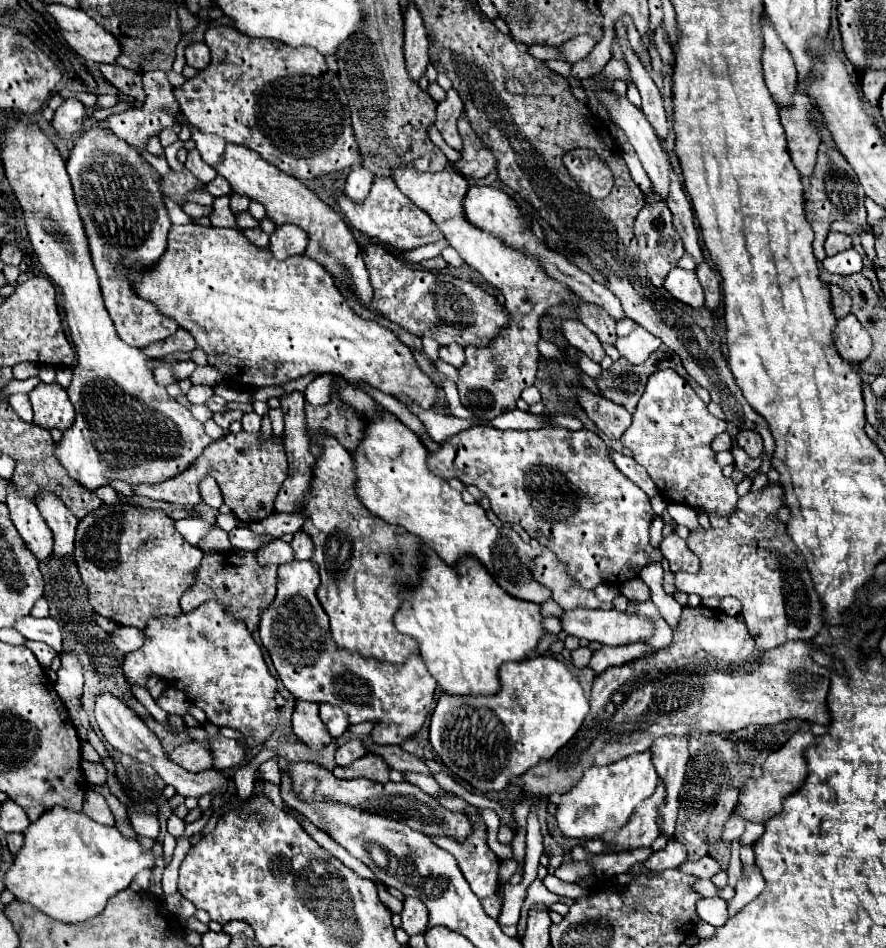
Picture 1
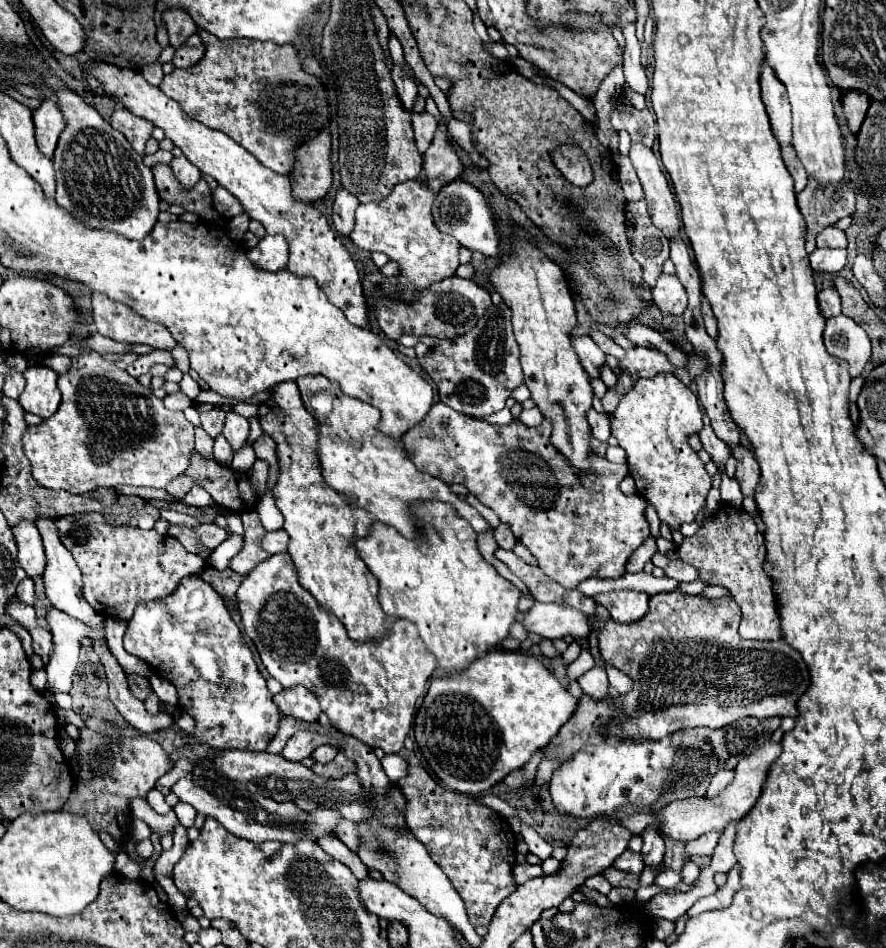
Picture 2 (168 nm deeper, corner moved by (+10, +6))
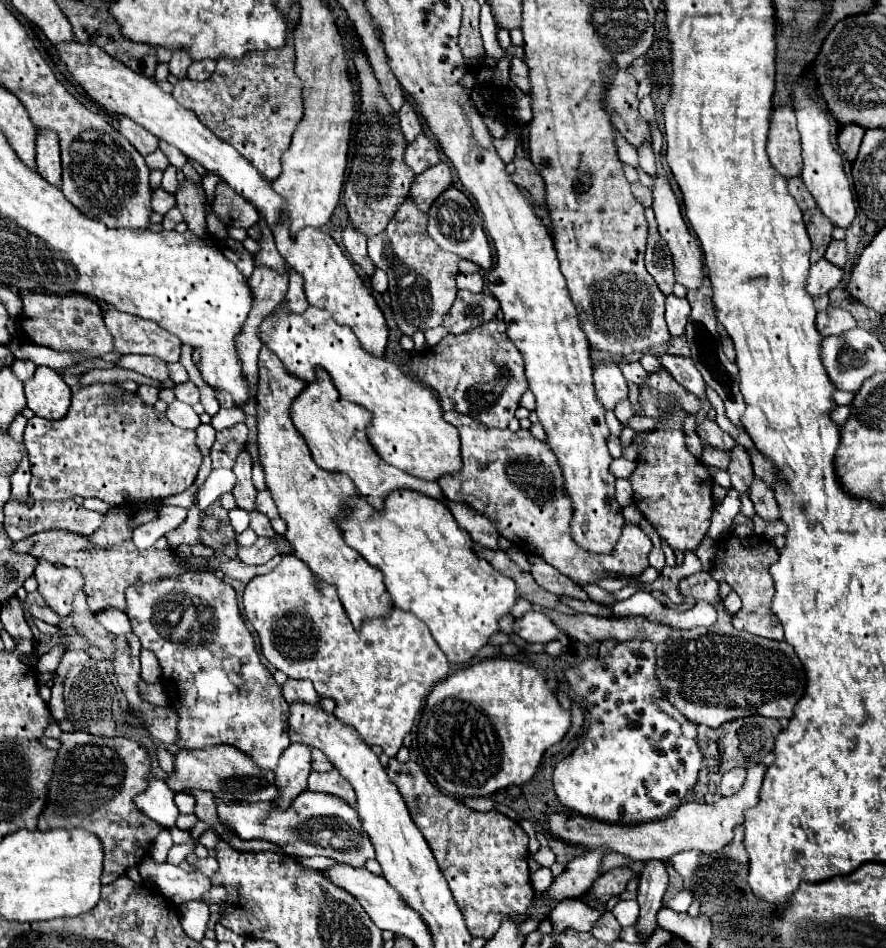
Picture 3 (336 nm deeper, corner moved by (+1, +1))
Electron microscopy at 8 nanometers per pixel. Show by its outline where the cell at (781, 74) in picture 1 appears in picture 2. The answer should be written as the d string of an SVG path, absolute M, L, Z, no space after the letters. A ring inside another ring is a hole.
M768 62L762 64L762 100L772 124L774 138L780 146L788 146L792 142L792 116L790 116L790 102L786 100L786 88L776 78L774 70L768 66Z

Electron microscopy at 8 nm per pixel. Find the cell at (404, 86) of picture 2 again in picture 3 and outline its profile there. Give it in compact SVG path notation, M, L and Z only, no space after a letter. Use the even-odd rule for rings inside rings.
M409 99L399 109L399 119L401 119L401 129L407 137L407 143L411 143L421 133L421 121L419 121L419 113L415 111L415 107Z

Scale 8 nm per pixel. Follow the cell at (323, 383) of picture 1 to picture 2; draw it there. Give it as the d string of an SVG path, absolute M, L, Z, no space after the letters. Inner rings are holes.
M320 374L298 378L296 384L300 388L302 402L318 424L318 460L328 486L350 498L350 502L356 502L364 510L372 512L376 520L396 528L406 538L416 536L416 518L410 510L416 500L450 502L478 534L490 530L490 524L478 514L476 508L452 494L442 480L420 472L394 440L376 430L380 412L374 406L346 396L336 382Z

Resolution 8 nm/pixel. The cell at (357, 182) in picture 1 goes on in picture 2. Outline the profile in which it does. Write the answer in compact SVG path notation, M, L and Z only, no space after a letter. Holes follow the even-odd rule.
M340 188L334 200L334 214L332 214L332 224L338 234L350 236L354 228L354 212L358 208L356 196L352 196L348 190Z

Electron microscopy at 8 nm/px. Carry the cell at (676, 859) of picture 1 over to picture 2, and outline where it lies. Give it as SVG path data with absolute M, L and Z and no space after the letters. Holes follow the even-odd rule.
M630 850L622 852L614 864L612 864L616 870L622 870L622 872L632 872L632 874L640 874L644 870L644 862L642 862L642 854L634 854Z

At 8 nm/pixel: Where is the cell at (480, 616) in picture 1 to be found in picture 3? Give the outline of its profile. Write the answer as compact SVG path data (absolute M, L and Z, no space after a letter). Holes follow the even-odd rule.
M399 491L387 497L387 509L383 513L375 513L375 509L371 509L371 505L363 501L363 497L347 501L347 507L349 509L345 517L339 517L343 537L347 545L355 547L355 551L359 551L369 565L381 569L393 605L425 621L433 639L447 655L449 663L469 663L475 657L475 653L483 645L487 645L495 633L499 633L501 617L511 613L511 607L517 601L515 581L493 569L489 561L477 557L469 533L459 527L447 505L443 505L441 501L423 497L421 493Z

